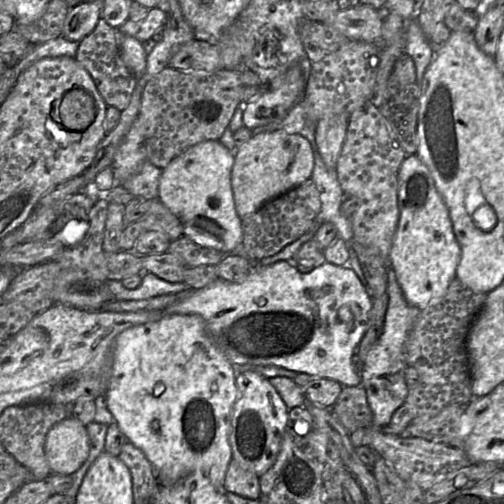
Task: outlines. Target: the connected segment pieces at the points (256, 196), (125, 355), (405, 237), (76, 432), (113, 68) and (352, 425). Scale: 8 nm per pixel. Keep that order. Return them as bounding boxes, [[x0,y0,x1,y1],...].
[[231,130,314,219],[105,314,238,489],[389,154,461,310],[44,417,89,475],[75,17,137,111],[331,384,373,433]]

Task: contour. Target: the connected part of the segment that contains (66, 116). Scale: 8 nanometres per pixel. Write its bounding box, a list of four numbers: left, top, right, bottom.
[60,88,96,131]

